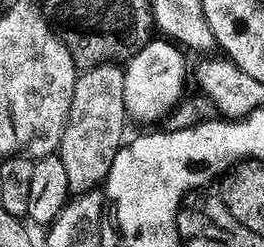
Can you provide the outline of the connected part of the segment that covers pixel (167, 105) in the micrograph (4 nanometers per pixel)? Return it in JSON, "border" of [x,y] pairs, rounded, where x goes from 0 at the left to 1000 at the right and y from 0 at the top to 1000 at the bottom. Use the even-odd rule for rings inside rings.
{"border":[[[576,162],[515,227],[473,255],[470,421],[481,466],[523,494],[583,494],[629,466],[689,409],[705,364],[705,235],[686,198],[644,162]]]}

